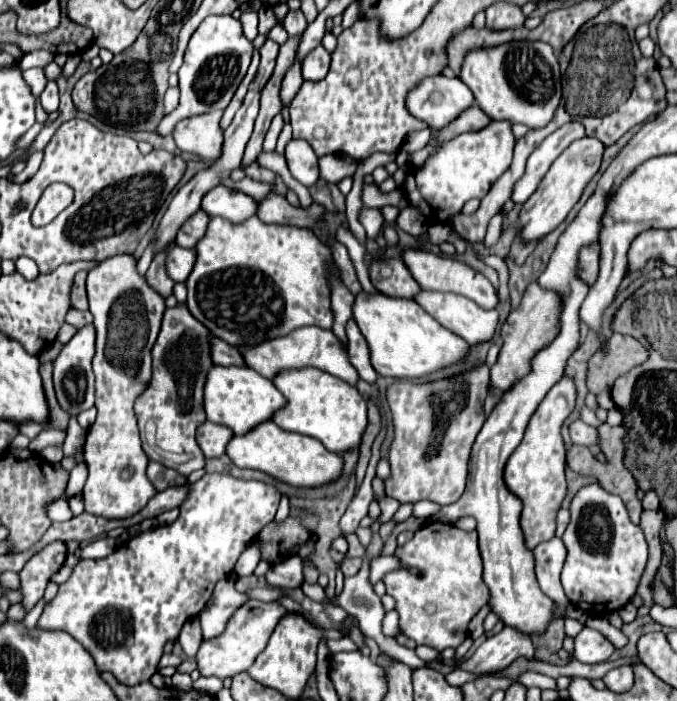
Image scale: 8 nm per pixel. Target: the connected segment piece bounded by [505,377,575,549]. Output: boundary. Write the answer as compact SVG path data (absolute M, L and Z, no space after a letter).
M563 377L549 389L545 399L539 403L537 411L533 413L525 437L515 453L509 457L505 465L505 485L507 489L523 501L521 513L521 529L529 549L535 549L539 543L549 541L555 537L557 529L557 511L567 495L567 481L565 481L565 445L561 437L561 425L569 417L575 407L575 383L569 377Z

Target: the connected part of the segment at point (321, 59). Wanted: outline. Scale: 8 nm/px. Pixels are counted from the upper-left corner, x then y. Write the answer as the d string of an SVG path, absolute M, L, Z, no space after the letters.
M317 45L301 61L303 81L321 81L321 77L325 77L329 71L329 63L331 63L331 55L325 51L323 45Z

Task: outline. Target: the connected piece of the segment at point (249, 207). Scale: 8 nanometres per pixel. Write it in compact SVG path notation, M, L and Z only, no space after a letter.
M217 185L213 189L209 189L203 195L201 201L201 209L209 215L209 217L225 217L233 223L241 223L249 217L255 215L257 211L257 201L245 193L227 189L223 185Z

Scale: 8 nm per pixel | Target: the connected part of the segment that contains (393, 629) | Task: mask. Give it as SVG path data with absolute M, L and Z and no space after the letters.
M389 611L389 613L383 617L383 635L391 635L391 637L395 637L395 635L399 633L399 625L397 625L397 621L399 621L397 611Z

